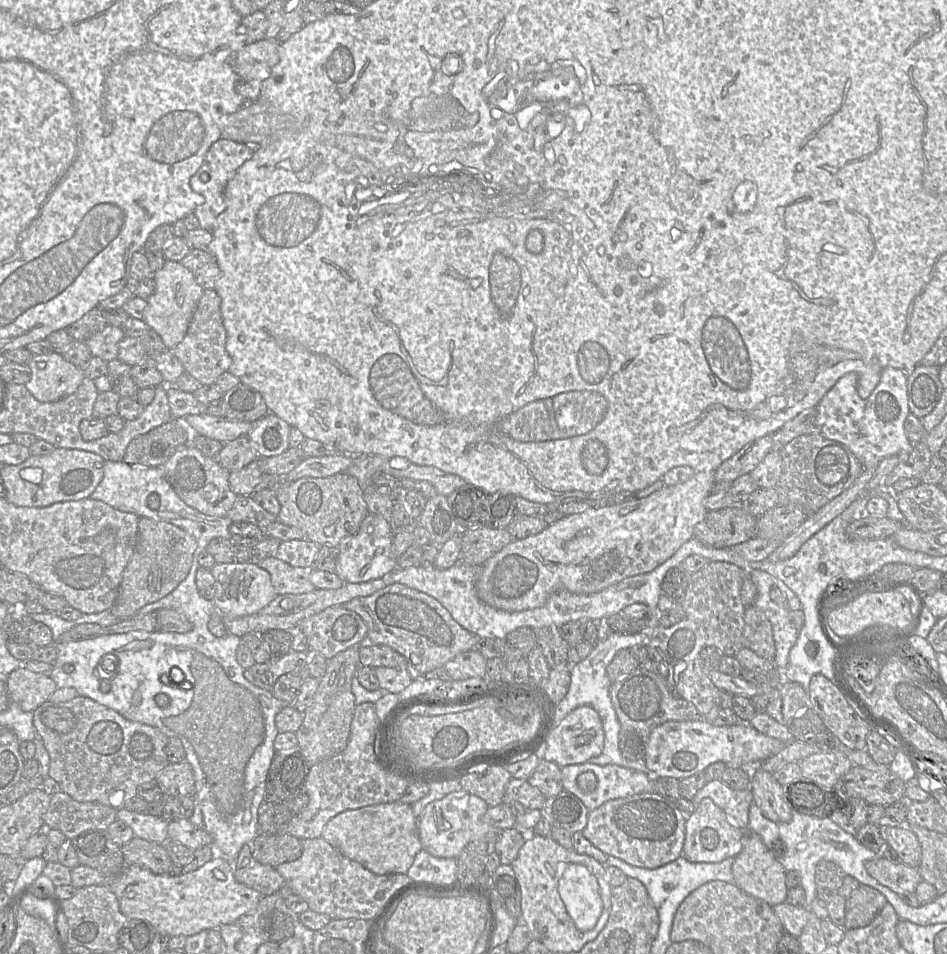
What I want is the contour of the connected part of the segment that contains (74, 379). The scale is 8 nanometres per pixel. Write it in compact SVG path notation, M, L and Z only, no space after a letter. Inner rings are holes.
M52 351L33 355L28 362L31 378L25 384L39 401L52 402L73 394L82 383L83 370Z

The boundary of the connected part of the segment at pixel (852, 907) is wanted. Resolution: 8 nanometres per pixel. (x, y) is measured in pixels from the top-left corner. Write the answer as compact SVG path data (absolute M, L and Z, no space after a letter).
M860 884L846 898L844 929L862 928L869 925L886 903L886 898L877 889Z

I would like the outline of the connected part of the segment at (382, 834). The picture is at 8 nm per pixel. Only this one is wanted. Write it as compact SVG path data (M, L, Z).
M397 801L344 811L327 822L320 837L377 875L407 874L422 849L418 827L419 819L415 818L412 805Z

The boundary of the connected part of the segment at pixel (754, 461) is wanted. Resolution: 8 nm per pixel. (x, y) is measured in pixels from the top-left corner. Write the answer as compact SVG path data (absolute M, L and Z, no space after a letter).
M772 434L745 445L714 471L715 483L733 482L738 477L750 473L772 449L772 445Z

